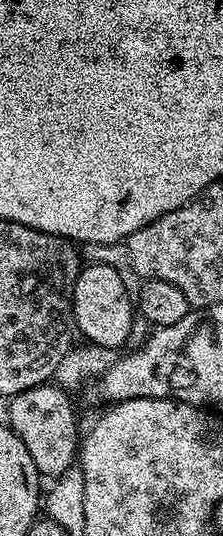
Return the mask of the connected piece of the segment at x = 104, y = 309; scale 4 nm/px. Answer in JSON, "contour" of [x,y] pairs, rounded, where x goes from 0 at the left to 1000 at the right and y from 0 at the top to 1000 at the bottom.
{"contour":[[[444,489],[381,491],[363,498],[323,543],[323,593],[354,625],[363,619],[390,640],[507,653],[552,651],[552,642],[596,632],[592,582],[601,590],[601,554],[570,545],[529,504]]]}

